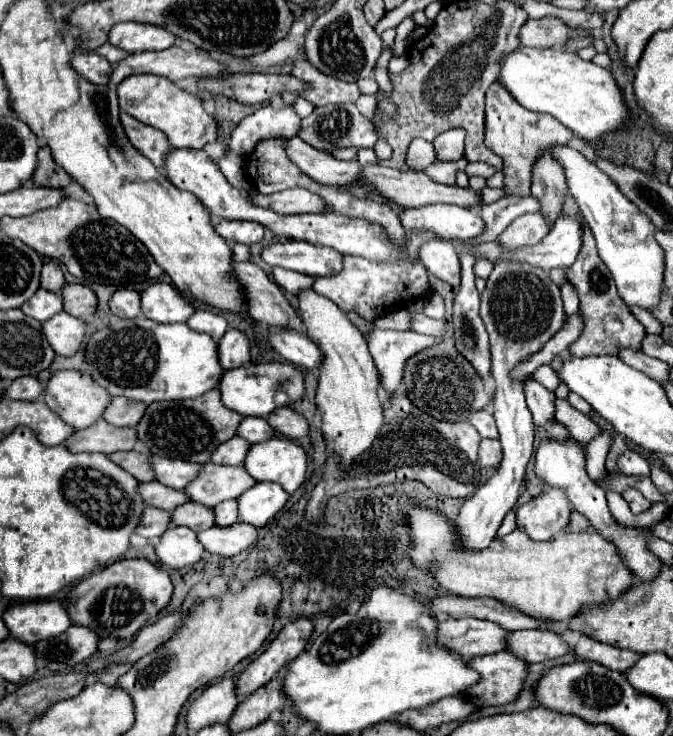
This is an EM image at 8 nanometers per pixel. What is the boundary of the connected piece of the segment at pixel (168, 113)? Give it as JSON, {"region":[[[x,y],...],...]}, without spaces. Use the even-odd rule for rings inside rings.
{"region":[[[135,74],[117,86],[119,106],[133,118],[161,130],[173,148],[203,148],[217,138],[217,122],[205,114],[201,100],[175,86],[171,80],[153,74]]]}

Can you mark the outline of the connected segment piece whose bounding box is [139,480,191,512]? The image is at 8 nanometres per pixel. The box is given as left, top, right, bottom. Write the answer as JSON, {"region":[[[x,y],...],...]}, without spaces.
{"region":[[[157,480],[141,484],[139,486],[139,494],[143,496],[143,500],[145,500],[147,506],[163,508],[167,512],[173,512],[177,506],[181,506],[183,502],[189,502],[191,500],[183,490],[167,488],[165,484],[159,484]]]}

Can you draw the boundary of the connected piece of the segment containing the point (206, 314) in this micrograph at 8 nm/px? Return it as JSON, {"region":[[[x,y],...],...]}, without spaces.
{"region":[[[197,310],[189,320],[187,324],[197,330],[197,332],[205,332],[209,334],[215,342],[221,340],[221,336],[227,332],[227,320],[221,316],[221,314],[215,314],[215,312],[209,312],[209,310]]]}

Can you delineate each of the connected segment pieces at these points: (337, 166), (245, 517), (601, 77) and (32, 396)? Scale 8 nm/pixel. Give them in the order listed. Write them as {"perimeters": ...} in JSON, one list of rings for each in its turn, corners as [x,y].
{"perimeters":[[[[297,136],[287,138],[283,142],[287,144],[289,160],[299,164],[299,168],[319,184],[331,184],[331,186],[355,184],[361,176],[363,166],[359,162],[337,160],[331,154],[311,148],[307,142],[303,142]]],[[[257,482],[253,488],[249,488],[237,498],[239,520],[261,528],[275,518],[275,514],[287,504],[287,500],[289,500],[289,494],[279,484]]],[[[515,48],[501,60],[497,82],[501,82],[523,108],[551,114],[575,132],[575,136],[585,140],[599,140],[603,134],[613,132],[629,120],[623,94],[611,72],[559,48]]],[[[23,376],[7,384],[5,396],[11,400],[37,400],[43,396],[43,390],[45,390],[45,384],[41,384],[35,376]]]]}

